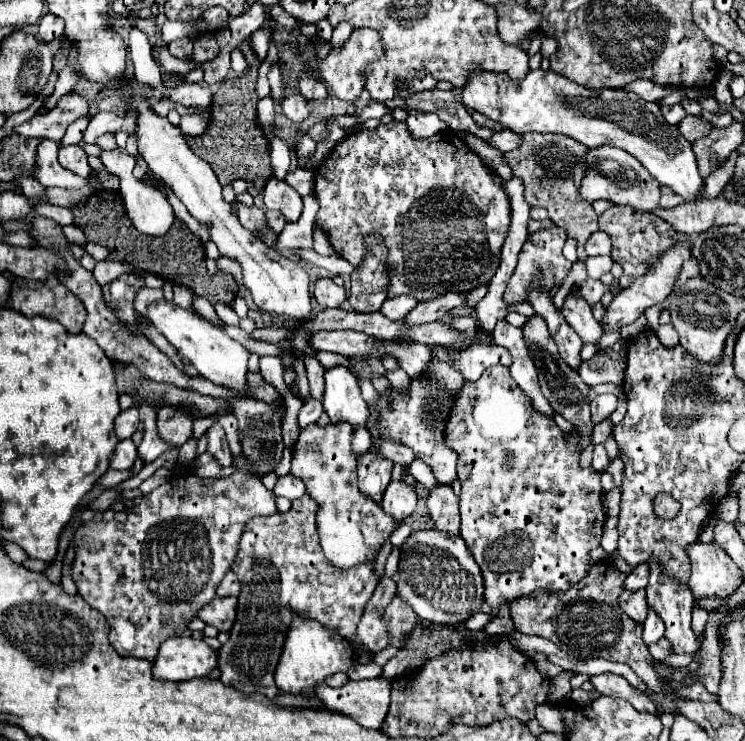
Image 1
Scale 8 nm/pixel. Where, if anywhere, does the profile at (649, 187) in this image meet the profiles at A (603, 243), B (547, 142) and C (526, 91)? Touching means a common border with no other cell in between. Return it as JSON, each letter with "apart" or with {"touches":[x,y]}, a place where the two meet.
{"A":"apart","B":{"touches":[582,178]},"C":{"touches":[630,155]}}

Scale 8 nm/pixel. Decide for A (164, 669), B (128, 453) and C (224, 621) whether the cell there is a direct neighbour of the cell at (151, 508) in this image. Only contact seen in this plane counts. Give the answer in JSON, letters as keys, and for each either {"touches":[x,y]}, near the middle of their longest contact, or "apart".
{"A":{"touches":[159,645]},"B":"apart","C":{"touches":[204,604]}}

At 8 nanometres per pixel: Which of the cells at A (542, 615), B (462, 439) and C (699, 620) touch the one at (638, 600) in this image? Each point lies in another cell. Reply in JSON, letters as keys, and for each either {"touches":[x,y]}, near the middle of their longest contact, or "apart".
{"A":{"touches":[624,612]},"B":"apart","C":"apart"}

